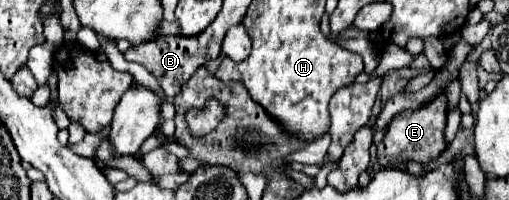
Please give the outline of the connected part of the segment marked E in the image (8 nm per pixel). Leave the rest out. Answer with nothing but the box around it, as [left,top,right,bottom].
[378,93,448,167]

